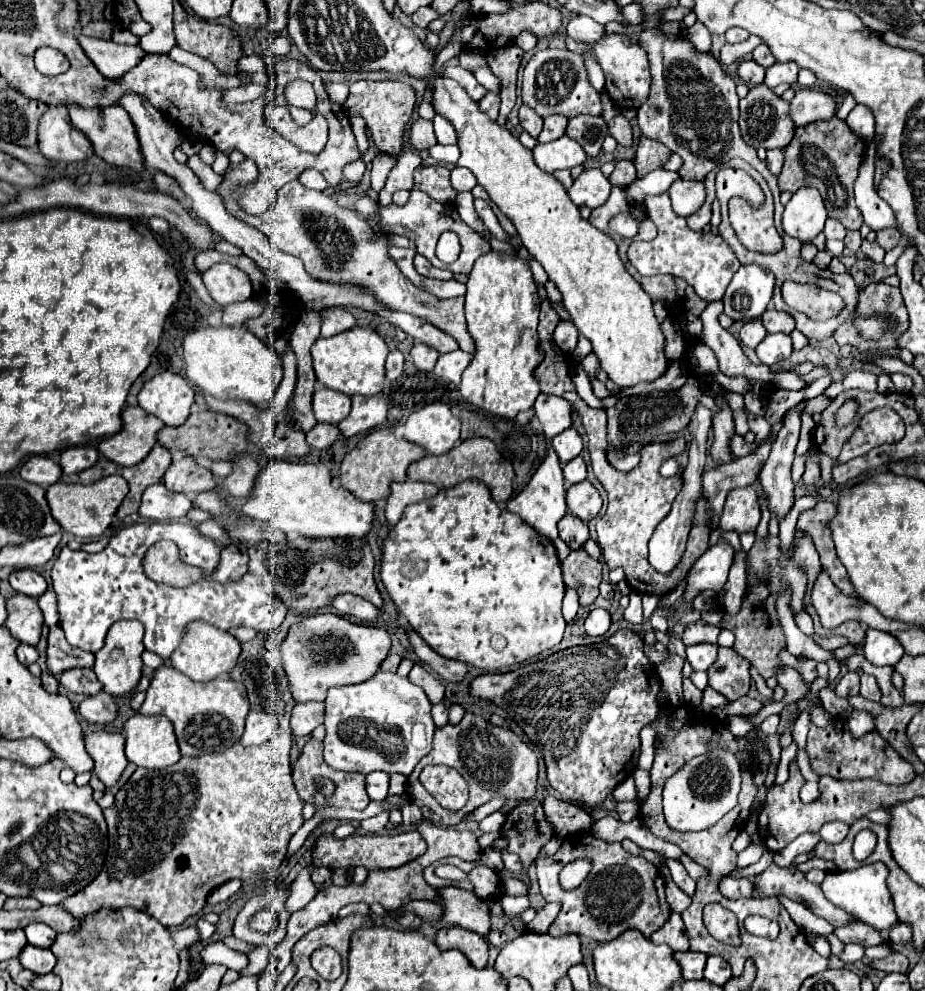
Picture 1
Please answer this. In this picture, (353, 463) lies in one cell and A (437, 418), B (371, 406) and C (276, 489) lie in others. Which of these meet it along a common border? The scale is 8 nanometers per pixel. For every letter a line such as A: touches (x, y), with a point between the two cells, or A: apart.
A: touches (415, 443)
B: touches (374, 428)
C: touches (356, 496)

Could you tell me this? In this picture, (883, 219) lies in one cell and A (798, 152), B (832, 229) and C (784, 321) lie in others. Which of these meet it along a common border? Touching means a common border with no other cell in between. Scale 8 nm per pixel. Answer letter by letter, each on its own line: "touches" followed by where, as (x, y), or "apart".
A: touches (853, 185)
B: apart
C: apart

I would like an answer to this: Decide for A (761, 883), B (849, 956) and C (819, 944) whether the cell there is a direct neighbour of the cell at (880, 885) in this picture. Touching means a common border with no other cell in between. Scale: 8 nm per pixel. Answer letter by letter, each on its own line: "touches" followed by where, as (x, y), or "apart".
A: touches (836, 905)
B: apart
C: apart

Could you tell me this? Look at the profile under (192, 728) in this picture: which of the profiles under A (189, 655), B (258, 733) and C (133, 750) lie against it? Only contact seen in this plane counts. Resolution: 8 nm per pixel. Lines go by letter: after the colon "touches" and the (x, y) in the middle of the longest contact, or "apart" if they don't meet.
A: touches (191, 678)
B: touches (244, 725)
C: touches (172, 726)

